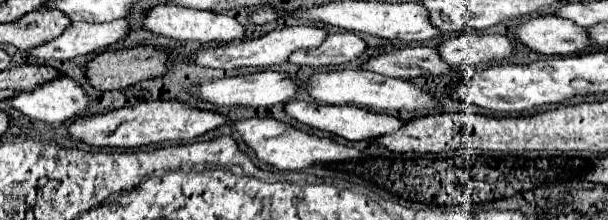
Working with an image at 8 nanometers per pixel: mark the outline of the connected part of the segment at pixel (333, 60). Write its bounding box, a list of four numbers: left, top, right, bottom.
[290,33,368,67]

